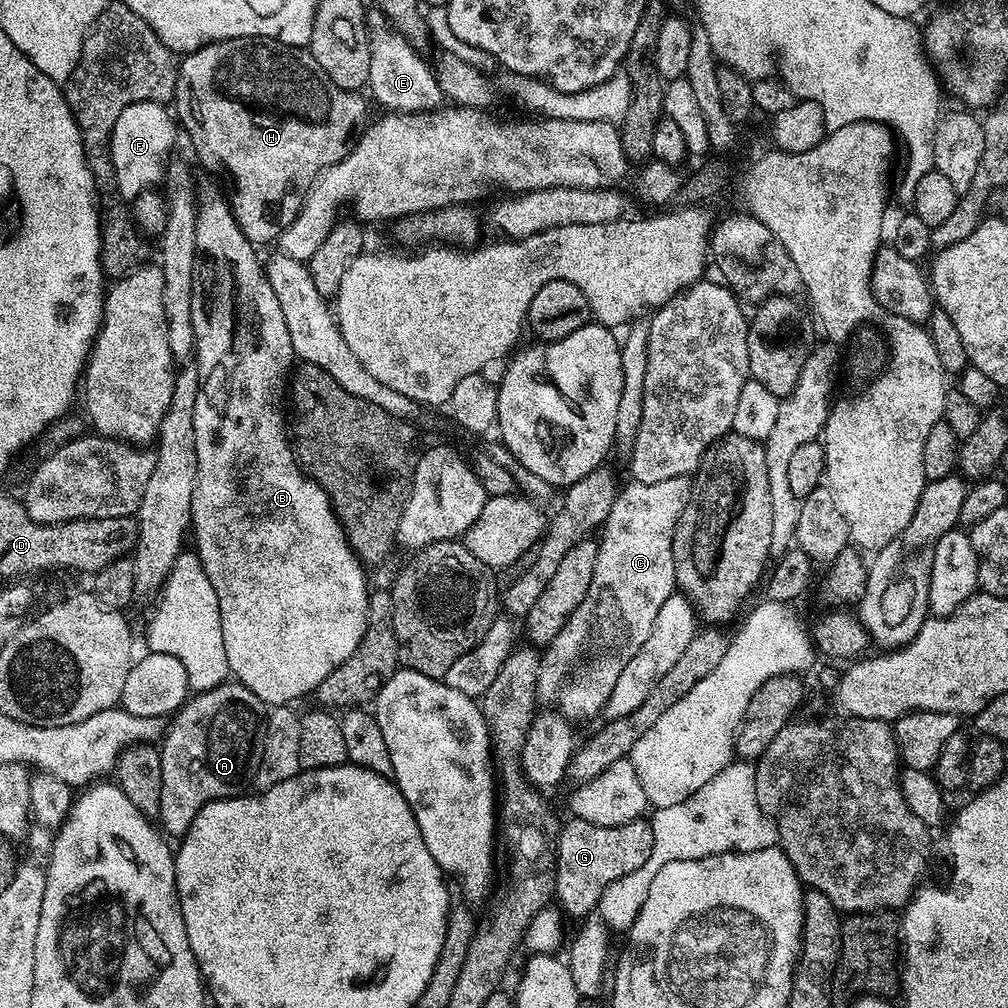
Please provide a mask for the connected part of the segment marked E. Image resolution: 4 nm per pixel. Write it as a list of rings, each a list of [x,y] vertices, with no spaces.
[[[373,27],[370,32],[370,78],[366,88],[372,91],[371,99],[385,104],[388,107],[385,109],[392,114],[428,114],[439,109],[446,99],[436,81],[435,71],[430,64],[428,68],[427,62],[420,57],[423,55],[404,36],[391,27],[383,27]]]

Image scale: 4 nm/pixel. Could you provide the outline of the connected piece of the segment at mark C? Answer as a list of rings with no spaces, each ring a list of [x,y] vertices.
[[[679,476],[666,482],[650,484],[628,482],[628,485],[624,484],[619,489],[598,536],[598,562],[594,562],[594,578],[590,578],[590,590],[586,598],[582,598],[582,606],[570,614],[566,626],[558,630],[558,638],[554,638],[554,642],[543,649],[540,657],[536,687],[539,703],[551,705],[565,720],[588,720],[605,711],[605,704],[617,685],[619,674],[649,637],[654,618],[657,617],[658,610],[662,609],[662,604],[677,591],[672,543],[678,518],[687,504],[689,487],[689,481]]]

